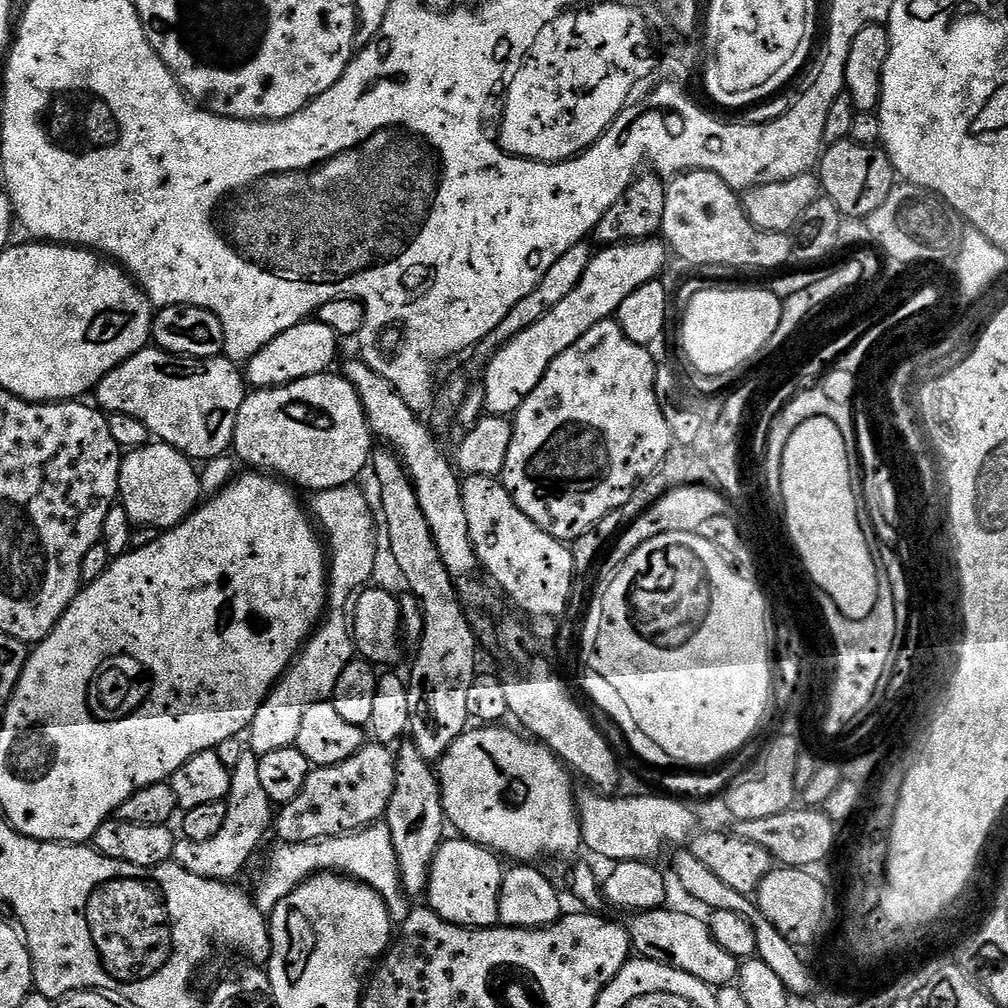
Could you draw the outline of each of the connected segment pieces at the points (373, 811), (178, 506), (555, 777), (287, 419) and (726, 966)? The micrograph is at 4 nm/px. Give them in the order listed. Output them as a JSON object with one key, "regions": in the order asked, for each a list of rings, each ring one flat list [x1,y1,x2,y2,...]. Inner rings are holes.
{"regions":[[[371,742,365,743,364,747,359,748,350,758,346,758,346,762,335,764,334,766,326,766,325,768,313,767,309,771,306,778,306,786,302,786,302,794,298,794,298,798,294,798,294,802,283,805,279,809,278,815,274,820,275,835,280,835,279,839,286,844,297,844,298,842,311,842,312,840,321,840,327,836,343,836,345,832,358,832,361,828,367,828,369,824,377,823,385,815,391,795,394,794,395,786,395,766,396,755,391,747,382,744,373,744]],[[149,442,123,453,120,462,120,494,119,503,126,510,126,514,132,519,133,525,145,524,148,528,155,530,167,530,178,526,188,515,195,512,202,500,200,490,200,473,197,465,182,455,174,446]],[[469,727,438,761,441,804,447,823,451,827,453,824,463,839,491,848,501,857,509,856,512,862,540,862,536,860,543,856,572,856,581,851,580,815,576,812,569,769,546,745,504,727]],[[319,372,277,388,249,391,232,435,235,459,261,474,275,474,297,489,309,488,312,494,356,484,369,467,374,437,355,386,334,373]],[[667,907,655,908,652,912,637,912,627,921,628,939,632,941,632,947,637,957,653,960,659,964,665,964,671,968,682,970,694,978,698,978,704,984,711,984,713,989,722,987,723,984,736,984,740,975,741,961,734,954,726,954,718,942,710,934,707,923,688,912,668,912]]]}

